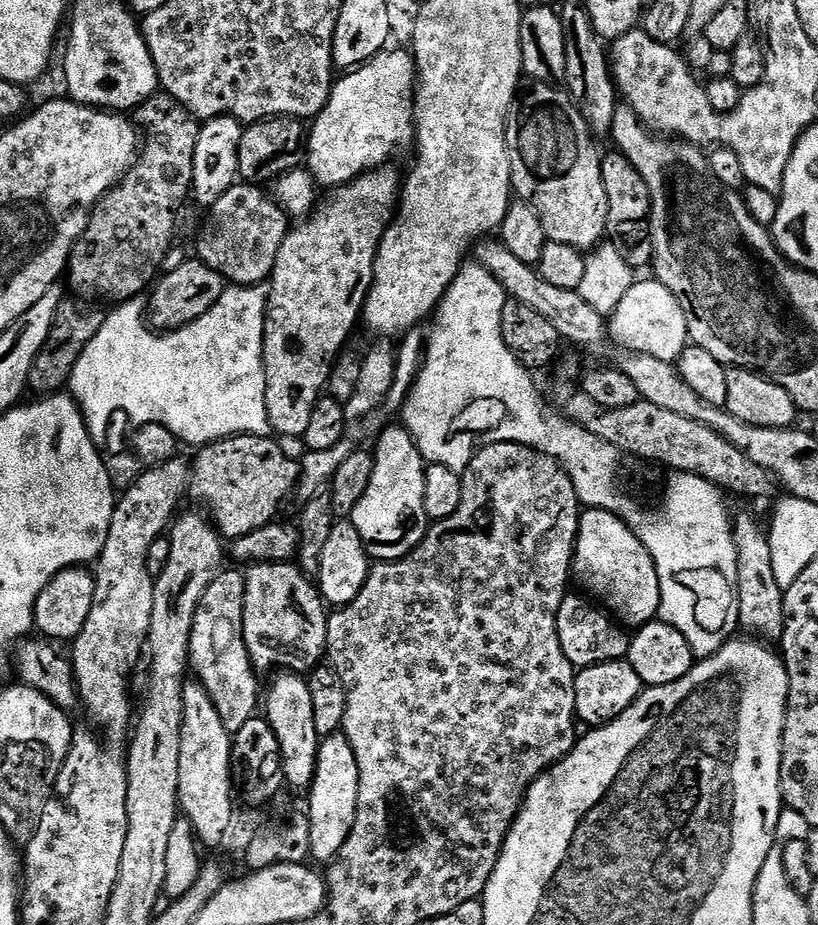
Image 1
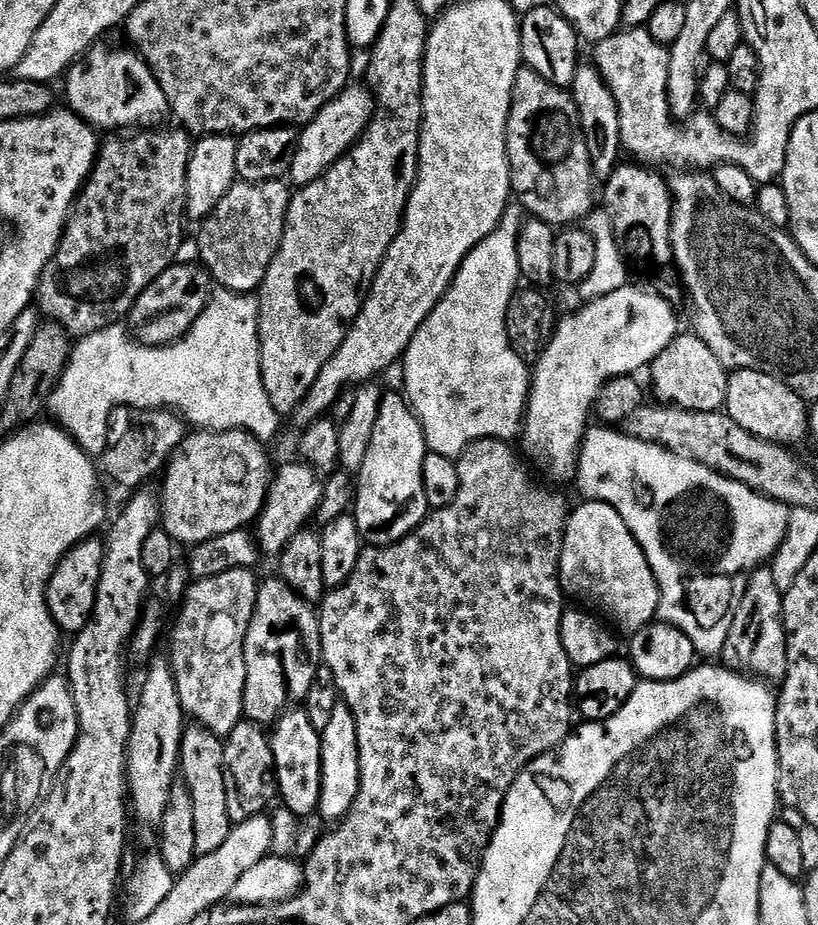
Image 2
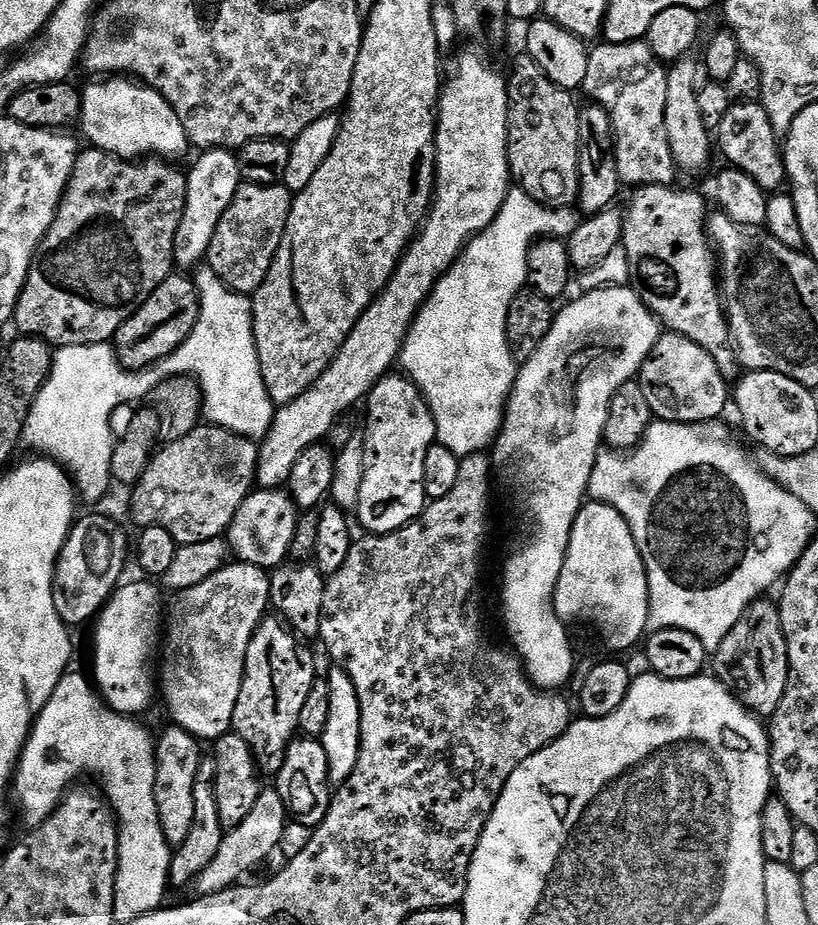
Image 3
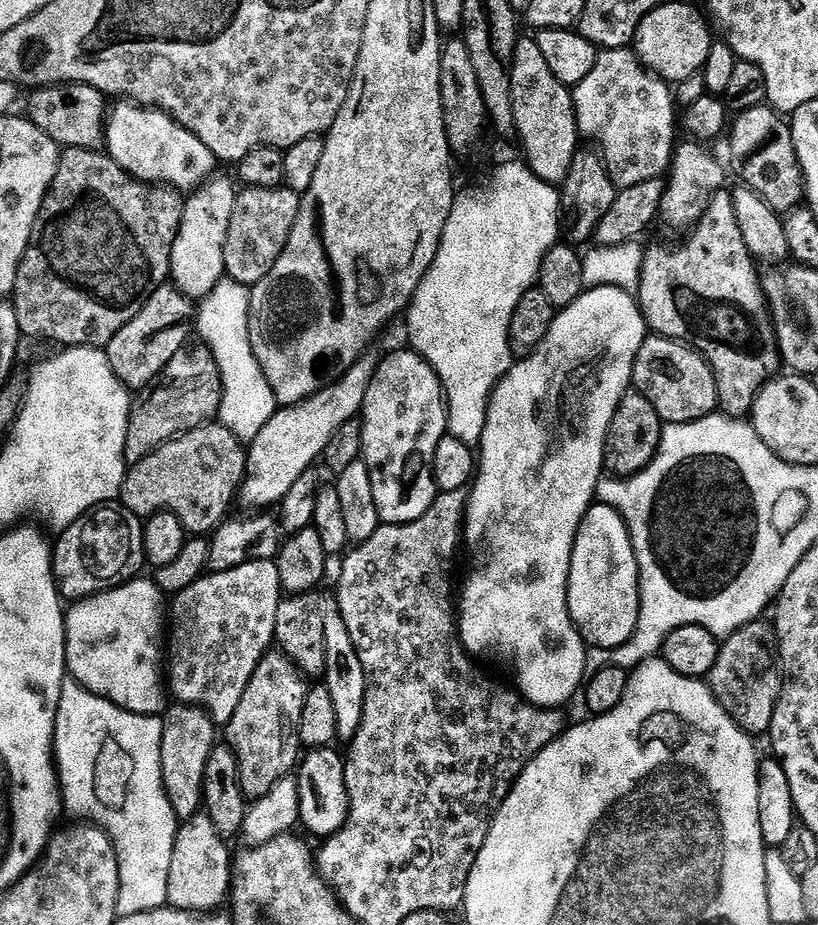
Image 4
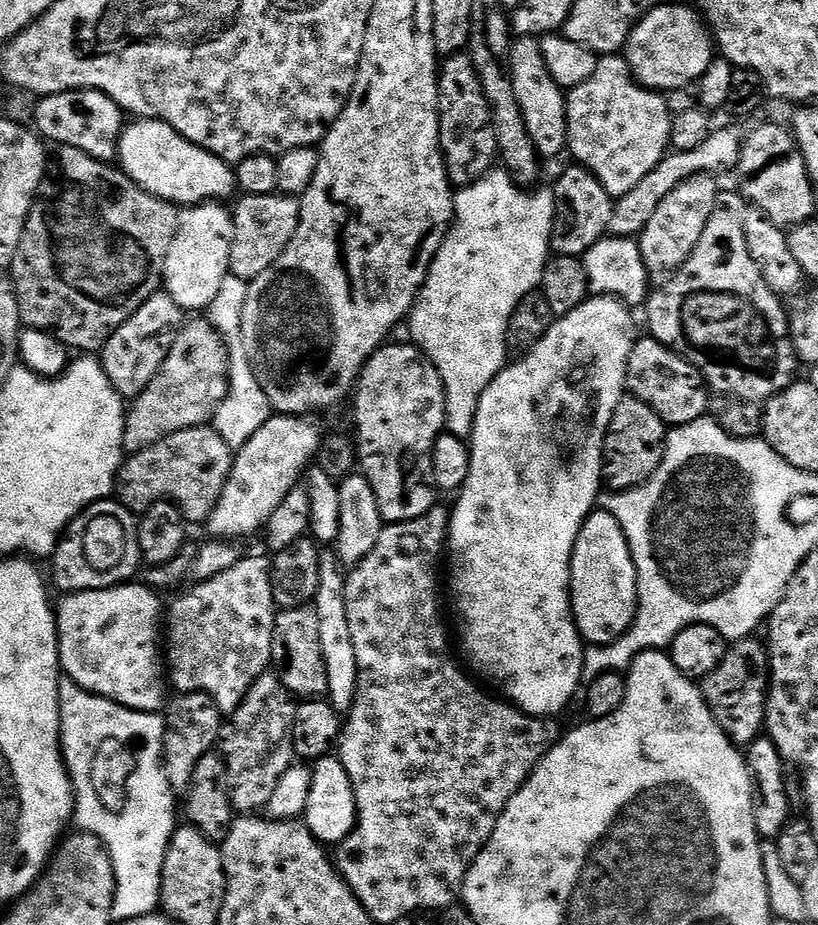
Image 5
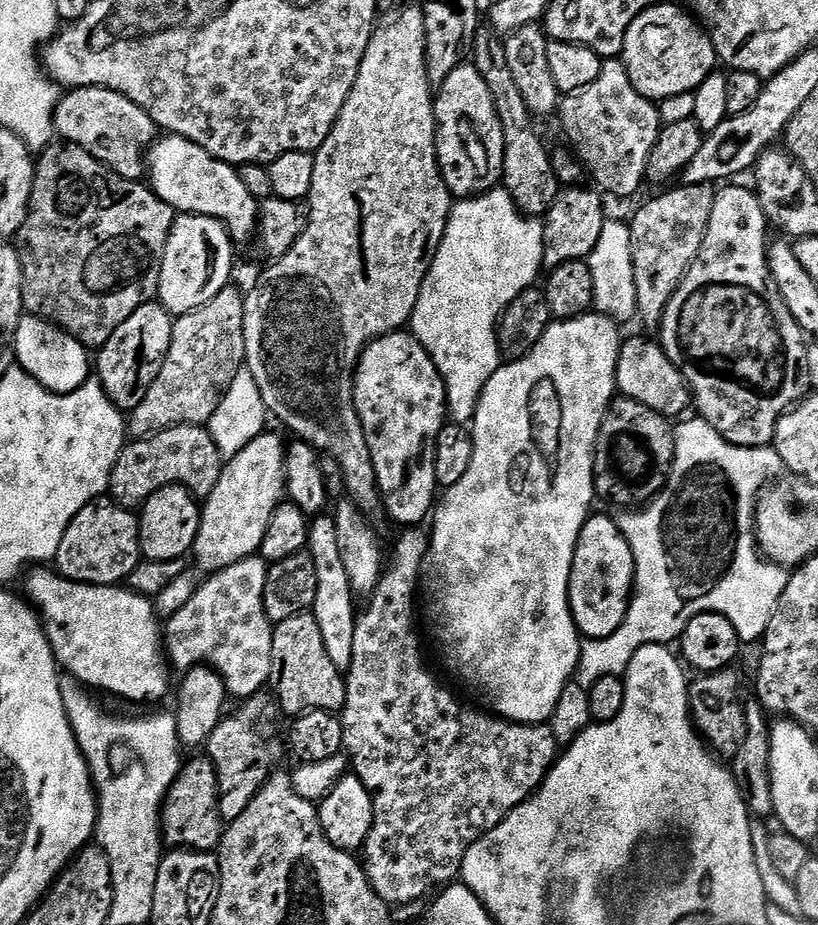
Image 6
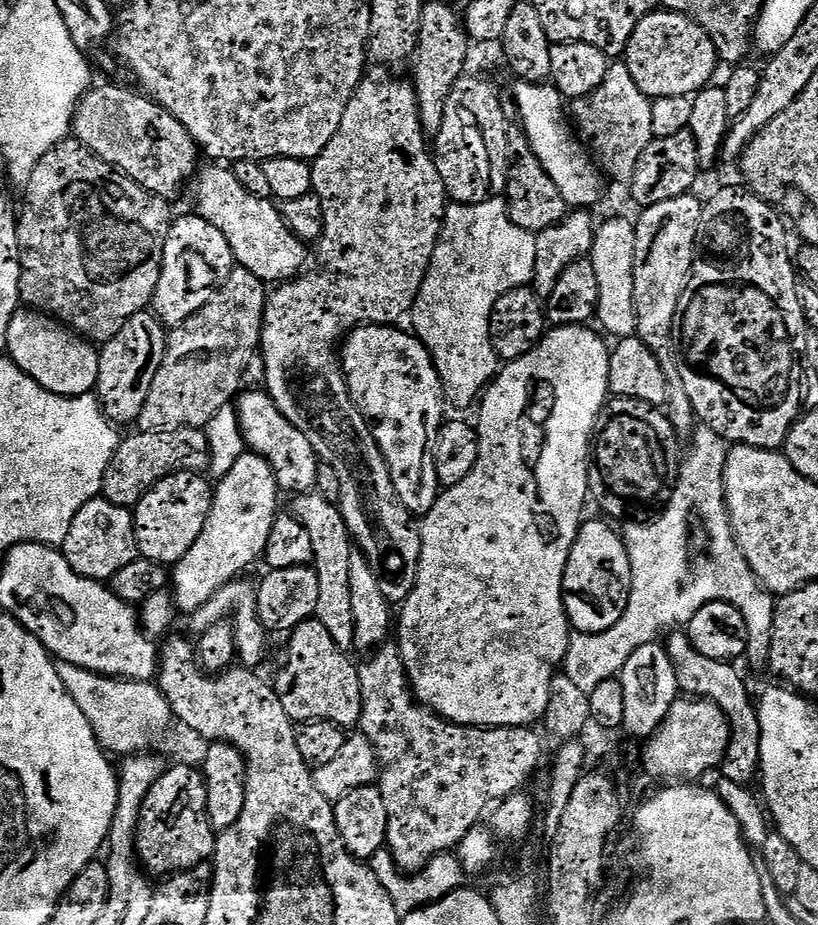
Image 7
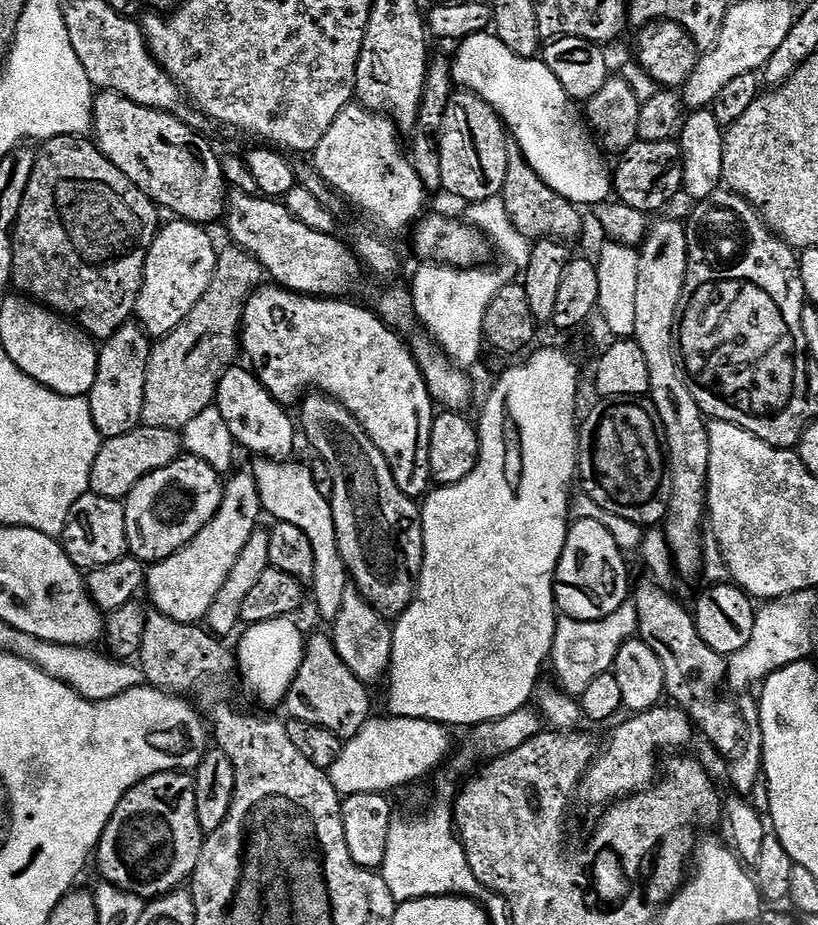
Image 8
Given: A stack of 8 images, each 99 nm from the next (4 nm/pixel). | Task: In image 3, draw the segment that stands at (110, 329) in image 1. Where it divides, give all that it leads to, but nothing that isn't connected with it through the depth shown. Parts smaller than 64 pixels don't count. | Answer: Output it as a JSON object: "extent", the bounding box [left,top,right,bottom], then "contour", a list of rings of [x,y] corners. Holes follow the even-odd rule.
{"extent":[24,266,274,504],"contour":[[[204,266],[199,269],[200,280],[198,279],[198,291],[200,299],[202,301],[202,332],[204,328],[204,344],[200,344],[196,348],[196,352],[192,347],[194,346],[192,340],[182,342],[182,346],[178,346],[178,350],[174,350],[174,354],[170,354],[161,360],[159,364],[154,364],[150,368],[144,368],[141,372],[133,372],[124,367],[120,363],[120,357],[116,355],[116,349],[111,343],[107,344],[87,344],[86,346],[66,346],[65,348],[57,347],[52,357],[52,372],[48,375],[48,381],[42,386],[42,390],[34,398],[32,403],[32,409],[28,411],[28,421],[24,427],[24,439],[25,445],[29,444],[32,448],[37,448],[37,453],[43,454],[45,457],[51,458],[61,465],[64,465],[67,469],[71,470],[74,475],[75,483],[78,485],[78,492],[81,497],[84,496],[90,503],[96,504],[104,495],[108,492],[108,483],[113,483],[114,477],[112,474],[112,455],[116,449],[114,443],[114,435],[112,436],[112,415],[115,414],[116,408],[120,408],[123,404],[128,404],[131,400],[135,402],[143,401],[144,397],[150,394],[150,390],[154,390],[154,386],[158,386],[163,380],[167,380],[170,376],[190,376],[197,384],[200,385],[200,392],[204,396],[204,407],[202,409],[203,415],[208,416],[213,425],[218,428],[225,428],[231,432],[236,432],[240,436],[246,436],[250,440],[259,441],[270,430],[272,425],[272,418],[274,415],[274,405],[272,399],[268,397],[268,391],[264,385],[264,379],[262,378],[262,370],[260,369],[260,359],[258,358],[258,350],[256,349],[256,343],[254,342],[254,330],[252,329],[252,301],[247,295],[242,293],[232,292],[223,284],[222,278],[214,272],[209,266]]]}

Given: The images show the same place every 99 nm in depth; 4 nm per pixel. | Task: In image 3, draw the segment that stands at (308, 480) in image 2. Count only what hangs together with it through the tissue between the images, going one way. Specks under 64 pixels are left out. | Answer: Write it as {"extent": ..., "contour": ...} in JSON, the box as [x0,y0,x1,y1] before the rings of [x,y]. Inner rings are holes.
{"extent":[226,488,302,570],"contour":[[[260,488],[249,492],[248,497],[238,506],[234,522],[230,522],[226,539],[231,555],[239,563],[258,566],[265,570],[275,570],[289,559],[294,540],[294,530],[298,526],[302,512],[280,488]]]}

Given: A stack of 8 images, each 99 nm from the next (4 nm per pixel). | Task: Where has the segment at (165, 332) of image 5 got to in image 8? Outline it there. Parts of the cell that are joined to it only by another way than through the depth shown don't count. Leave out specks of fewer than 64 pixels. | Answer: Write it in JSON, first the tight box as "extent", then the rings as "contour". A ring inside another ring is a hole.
{"extent":[86,323,153,440],"contour":[[[139,323],[123,324],[99,349],[98,374],[86,397],[94,426],[104,440],[130,434],[141,427],[146,398],[146,370],[152,357],[153,341]]]}

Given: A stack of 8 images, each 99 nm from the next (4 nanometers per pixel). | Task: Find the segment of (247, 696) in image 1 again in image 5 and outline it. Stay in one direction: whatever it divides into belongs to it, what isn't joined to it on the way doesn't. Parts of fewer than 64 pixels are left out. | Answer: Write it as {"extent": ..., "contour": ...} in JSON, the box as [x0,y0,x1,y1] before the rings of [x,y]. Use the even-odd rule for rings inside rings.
{"extent":[166,555,278,714],"contour":[[[245,555],[244,559],[238,562],[238,566],[230,566],[230,570],[225,570],[223,574],[218,574],[218,578],[210,578],[210,582],[192,584],[189,592],[185,596],[180,596],[172,604],[172,609],[166,612],[166,672],[170,677],[170,684],[176,687],[177,693],[182,692],[201,692],[210,697],[218,706],[222,714],[231,714],[246,698],[250,686],[260,676],[269,671],[272,663],[272,639],[274,638],[274,622],[278,611],[274,602],[274,590],[272,589],[272,561],[267,555],[252,556]]]}

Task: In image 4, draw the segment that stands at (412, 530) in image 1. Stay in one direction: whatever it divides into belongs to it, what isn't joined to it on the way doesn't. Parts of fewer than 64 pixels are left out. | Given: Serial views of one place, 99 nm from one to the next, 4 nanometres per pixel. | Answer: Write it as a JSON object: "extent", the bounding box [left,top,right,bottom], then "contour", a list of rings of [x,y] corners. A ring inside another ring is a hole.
{"extent":[360,352,448,524],"contour":[[[417,352],[390,353],[377,363],[360,416],[362,459],[369,470],[379,519],[385,524],[409,524],[422,518],[438,495],[432,476],[434,450],[448,431],[444,388],[436,372]]]}

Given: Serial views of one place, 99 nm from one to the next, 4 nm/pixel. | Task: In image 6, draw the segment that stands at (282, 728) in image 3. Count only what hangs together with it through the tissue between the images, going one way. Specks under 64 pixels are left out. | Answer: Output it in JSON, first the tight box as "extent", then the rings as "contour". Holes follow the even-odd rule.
{"extent":[206,690,278,822],"contour":[[[261,690],[255,696],[247,697],[236,713],[225,715],[219,726],[210,734],[206,745],[206,755],[212,761],[218,776],[218,806],[220,819],[231,822],[242,818],[246,806],[254,802],[268,777],[274,771],[272,748],[268,740],[256,728],[268,728],[278,717],[278,705],[267,691]]]}

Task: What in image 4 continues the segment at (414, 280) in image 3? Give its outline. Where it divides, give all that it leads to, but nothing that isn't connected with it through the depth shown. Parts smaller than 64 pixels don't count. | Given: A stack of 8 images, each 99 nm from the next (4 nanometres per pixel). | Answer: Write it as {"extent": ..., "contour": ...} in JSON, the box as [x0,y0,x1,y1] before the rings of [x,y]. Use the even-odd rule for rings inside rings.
{"extent":[242,355,377,510],"contour":[[[360,355],[347,372],[325,383],[310,398],[277,407],[270,422],[266,422],[266,426],[262,426],[262,430],[258,430],[256,437],[247,445],[248,465],[244,467],[242,496],[250,503],[257,504],[260,510],[271,509],[268,508],[271,504],[272,507],[279,505],[280,499],[294,486],[294,482],[308,472],[313,467],[312,463],[327,450],[336,431],[360,416],[360,407],[364,404],[366,390],[370,390],[370,378],[374,378],[377,363],[377,357]]]}

